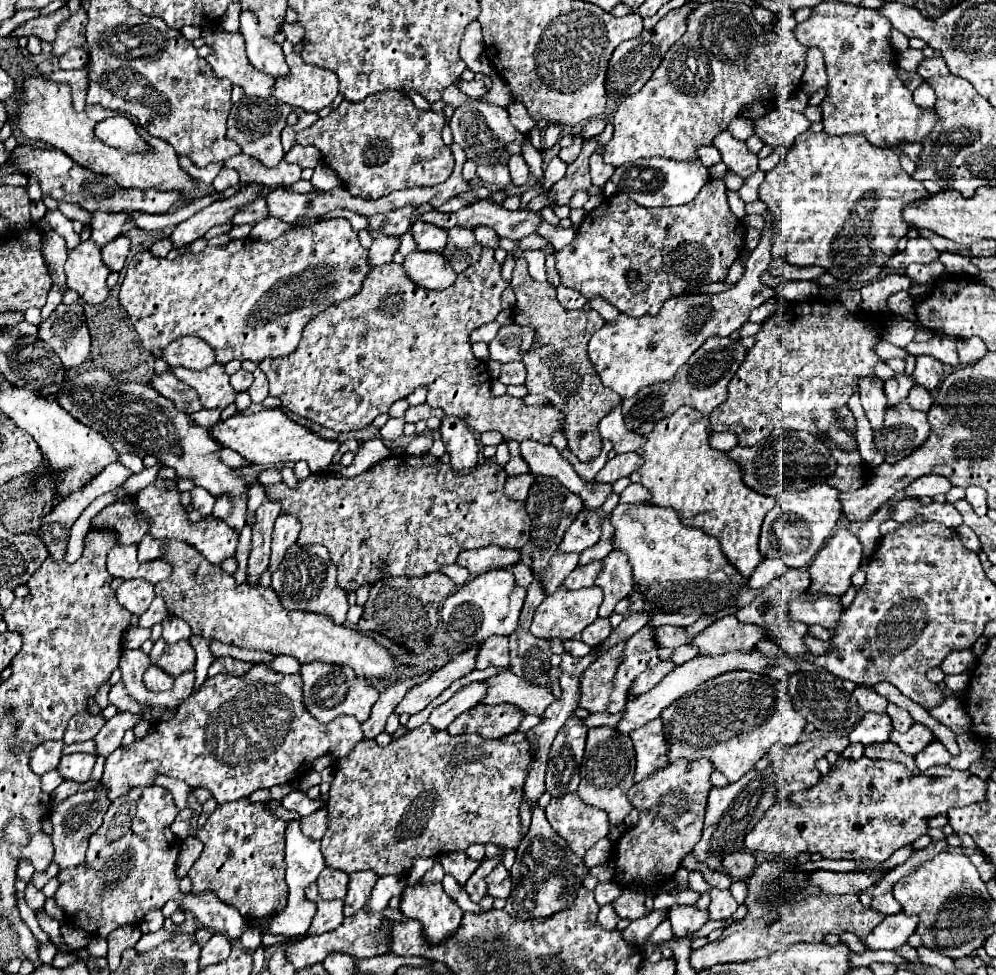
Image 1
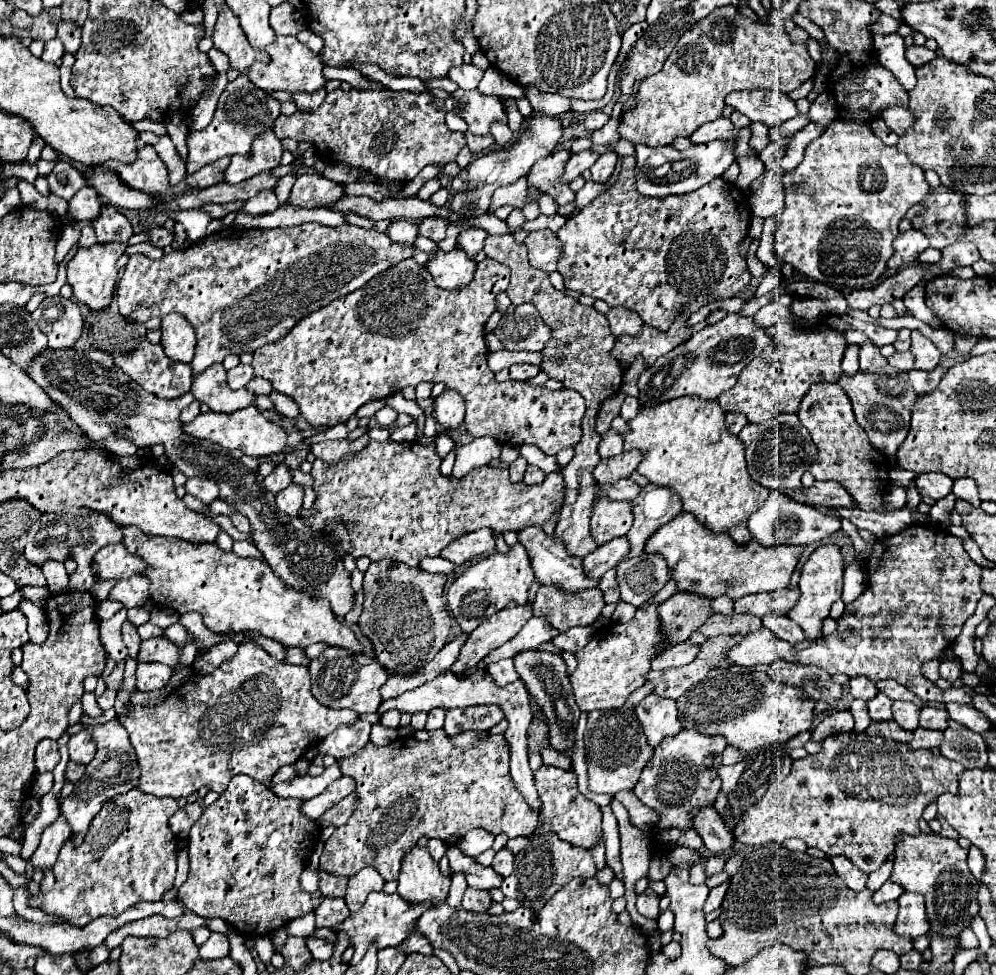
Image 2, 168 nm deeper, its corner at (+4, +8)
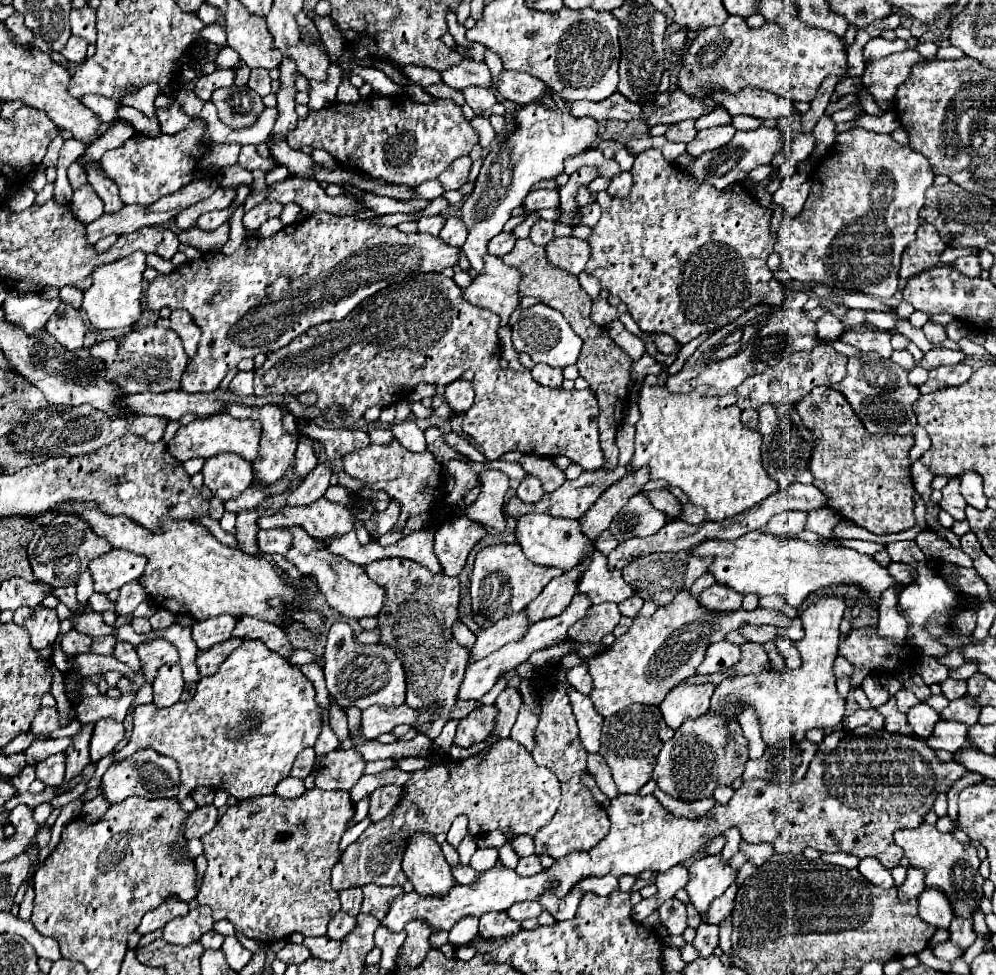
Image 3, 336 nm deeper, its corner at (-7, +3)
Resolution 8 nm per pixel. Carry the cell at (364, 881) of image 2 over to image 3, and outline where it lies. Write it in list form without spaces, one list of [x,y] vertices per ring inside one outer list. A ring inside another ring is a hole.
[[[368,884],[362,888],[364,892],[364,904],[362,904],[362,912],[364,914],[372,914],[374,918],[382,920],[386,918],[388,910],[390,910],[390,904],[396,896],[402,894],[402,888],[394,886],[394,888],[382,888],[382,886],[374,886],[374,884]]]

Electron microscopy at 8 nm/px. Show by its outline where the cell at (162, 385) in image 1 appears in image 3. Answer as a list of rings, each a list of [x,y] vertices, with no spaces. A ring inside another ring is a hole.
[[[146,326],[140,330],[132,330],[122,336],[122,340],[106,340],[88,348],[90,354],[104,362],[106,380],[118,384],[124,392],[168,392],[180,388],[180,376],[186,368],[188,356],[182,348],[178,334],[168,328]]]

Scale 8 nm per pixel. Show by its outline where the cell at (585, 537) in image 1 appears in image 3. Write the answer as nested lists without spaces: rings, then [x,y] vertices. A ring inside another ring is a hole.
[[[634,494],[618,512],[618,516],[614,516],[614,522],[608,530],[622,542],[628,538],[652,536],[662,526],[666,526],[666,522],[670,522],[670,518],[664,512],[656,510],[644,494]]]

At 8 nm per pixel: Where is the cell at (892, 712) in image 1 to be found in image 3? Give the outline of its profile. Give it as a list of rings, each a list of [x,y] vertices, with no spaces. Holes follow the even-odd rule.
[[[920,702],[920,704],[914,706],[914,708],[910,708],[910,712],[908,712],[908,724],[912,726],[914,734],[916,734],[918,738],[924,738],[924,740],[932,734],[932,730],[934,730],[938,718],[940,718],[940,714],[938,714],[936,710],[932,710],[932,708],[930,708],[928,704],[924,704],[924,702]]]

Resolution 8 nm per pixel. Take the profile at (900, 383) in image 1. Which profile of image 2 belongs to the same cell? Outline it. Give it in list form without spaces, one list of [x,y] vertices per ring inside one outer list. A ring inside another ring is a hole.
[[[895,351],[895,355],[889,357],[889,365],[895,369],[901,369],[901,371],[907,371],[907,369],[913,369],[913,357],[909,351],[905,351],[905,353]]]

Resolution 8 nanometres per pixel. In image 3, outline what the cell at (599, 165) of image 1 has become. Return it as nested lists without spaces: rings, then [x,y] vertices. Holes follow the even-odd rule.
[[[622,172],[620,176],[614,176],[610,180],[608,194],[612,198],[628,198],[630,196],[630,190],[632,190],[632,174],[630,172]]]

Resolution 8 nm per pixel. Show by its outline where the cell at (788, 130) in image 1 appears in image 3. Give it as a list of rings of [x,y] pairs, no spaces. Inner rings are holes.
[[[742,88],[736,94],[728,94],[724,90],[716,90],[712,94],[712,98],[724,106],[730,116],[736,114],[746,114],[746,116],[754,116],[754,118],[782,118],[782,116],[790,116],[792,112],[796,112],[790,104],[790,100],[770,94],[768,90],[760,90],[760,88]]]

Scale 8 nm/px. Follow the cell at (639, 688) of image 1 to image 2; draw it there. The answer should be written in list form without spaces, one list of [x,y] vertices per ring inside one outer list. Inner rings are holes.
[[[681,643],[681,645],[675,645],[667,651],[663,651],[661,655],[657,655],[653,661],[651,661],[651,669],[653,671],[665,671],[669,667],[681,667],[681,665],[687,665],[695,659],[699,651],[699,645],[691,645],[691,643]]]

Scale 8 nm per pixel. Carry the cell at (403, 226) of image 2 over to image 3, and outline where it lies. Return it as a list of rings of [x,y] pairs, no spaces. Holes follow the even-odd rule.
[[[424,216],[424,218],[418,220],[418,230],[420,232],[428,232],[432,236],[438,236],[442,226],[444,226],[444,222],[446,222],[444,216],[428,216],[428,218]]]

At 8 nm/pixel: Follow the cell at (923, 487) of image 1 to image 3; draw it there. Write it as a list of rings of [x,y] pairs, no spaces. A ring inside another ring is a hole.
[[[952,478],[944,488],[942,488],[942,500],[940,500],[940,508],[944,512],[948,512],[954,520],[966,520],[964,508],[966,508],[966,500],[962,498],[960,490],[958,490],[958,480]]]

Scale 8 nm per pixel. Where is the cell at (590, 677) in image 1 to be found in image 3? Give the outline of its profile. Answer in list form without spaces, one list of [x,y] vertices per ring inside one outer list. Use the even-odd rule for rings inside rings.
[[[682,590],[676,594],[676,598],[670,604],[660,606],[654,616],[634,618],[632,628],[624,636],[616,638],[614,644],[606,648],[602,654],[594,656],[592,660],[582,660],[576,654],[566,654],[562,656],[560,664],[566,668],[570,664],[582,664],[582,662],[588,664],[590,676],[594,680],[594,690],[590,694],[590,700],[594,702],[598,714],[610,716],[636,702],[660,704],[674,686],[696,674],[698,666],[704,660],[706,648],[710,644],[724,640],[728,632],[738,630],[742,624],[787,628],[789,622],[790,620],[780,610],[768,610],[768,608],[756,608],[752,612],[740,608],[734,610],[732,614],[714,612],[700,606],[696,596]]]

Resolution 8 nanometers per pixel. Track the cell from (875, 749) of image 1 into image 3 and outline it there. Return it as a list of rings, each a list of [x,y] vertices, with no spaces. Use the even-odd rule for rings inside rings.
[[[890,696],[890,700],[888,700],[886,704],[882,704],[882,706],[878,708],[878,712],[882,712],[882,716],[886,718],[886,730],[888,730],[888,732],[912,736],[912,730],[910,730],[910,724],[908,724],[908,720],[906,720],[906,714],[896,708],[894,696]]]

